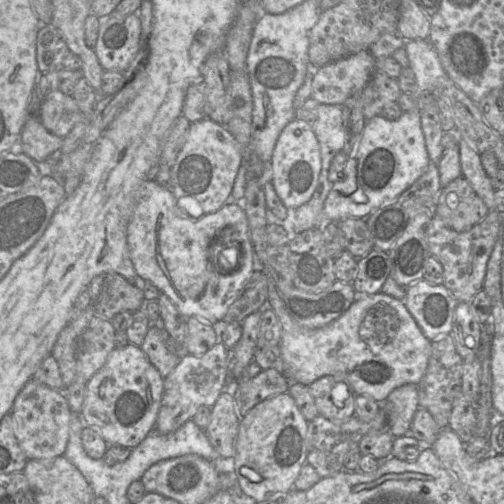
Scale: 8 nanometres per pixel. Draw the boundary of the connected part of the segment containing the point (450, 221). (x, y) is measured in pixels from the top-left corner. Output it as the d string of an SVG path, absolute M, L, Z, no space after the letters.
M463 176L443 187L437 195L434 205L435 216L439 216L449 228L457 232L470 230L473 226L480 223L489 211L483 200Z

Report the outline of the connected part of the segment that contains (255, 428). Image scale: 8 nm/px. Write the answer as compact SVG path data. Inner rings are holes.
M288 392L258 403L241 417L235 454L231 460L241 492L257 503L263 503L274 495L285 494L293 489L307 459L307 431L308 421ZM243 466L254 469L261 476L261 481L251 482L245 478L240 473Z

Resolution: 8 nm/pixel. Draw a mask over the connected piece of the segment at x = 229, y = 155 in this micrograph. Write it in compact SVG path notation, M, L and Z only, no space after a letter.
M204 118L190 124L186 140L170 169L170 179L174 204L181 197L193 197L201 205L204 214L219 210L231 194L233 184L240 166L244 162L244 149L231 132L210 118Z

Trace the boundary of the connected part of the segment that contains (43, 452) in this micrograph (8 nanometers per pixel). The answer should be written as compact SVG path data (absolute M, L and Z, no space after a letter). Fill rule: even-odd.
M31 379L17 394L11 414L15 435L28 460L48 460L64 456L70 434L72 411L63 391Z

